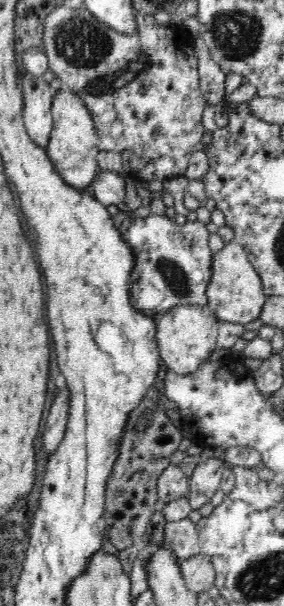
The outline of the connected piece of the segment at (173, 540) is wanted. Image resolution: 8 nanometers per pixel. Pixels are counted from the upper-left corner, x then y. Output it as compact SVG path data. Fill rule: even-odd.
M189 518L165 524L164 545L174 552L178 560L199 554L197 526Z

